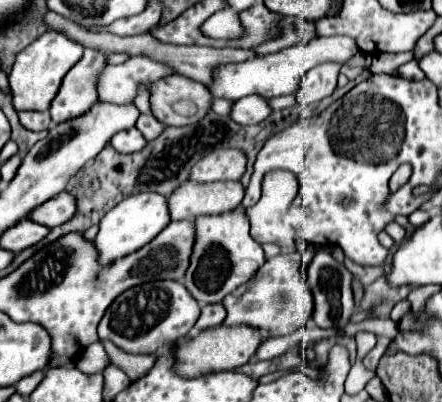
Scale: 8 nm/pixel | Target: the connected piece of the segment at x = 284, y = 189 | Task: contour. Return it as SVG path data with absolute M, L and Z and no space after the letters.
M273 170L273 172L267 172L267 176L263 178L261 188L263 188L261 200L255 206L251 206L251 208L245 210L245 214L247 214L249 222L251 222L251 236L259 244L263 244L263 242L275 242L279 246L295 246L297 248L299 236L297 236L295 228L289 226L289 224L283 224L279 220L279 214L285 212L289 208L291 200L297 196L297 178L289 170Z

